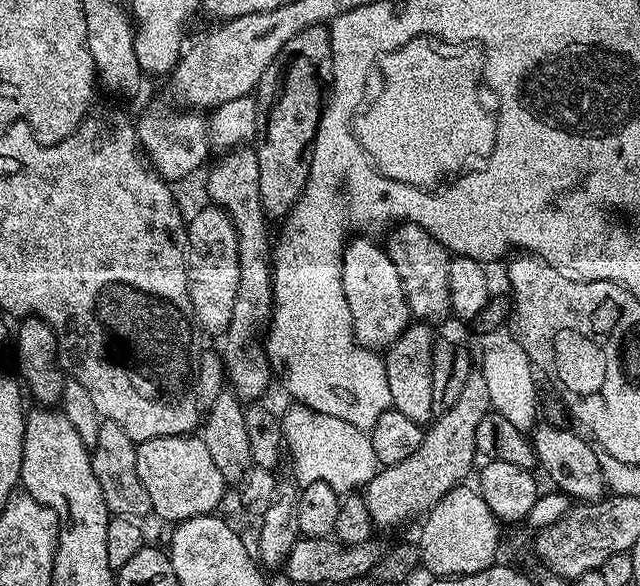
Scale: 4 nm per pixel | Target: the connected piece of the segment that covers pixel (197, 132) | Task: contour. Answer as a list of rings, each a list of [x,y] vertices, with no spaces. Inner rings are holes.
[[[150,109],[136,121],[142,152],[146,154],[146,160],[154,172],[167,183],[175,183],[181,177],[188,176],[193,169],[200,168],[202,164],[205,166],[206,155],[212,147],[207,118],[198,111],[174,109]]]

